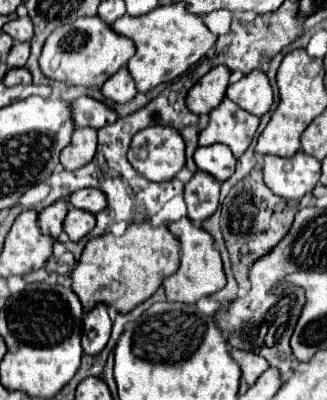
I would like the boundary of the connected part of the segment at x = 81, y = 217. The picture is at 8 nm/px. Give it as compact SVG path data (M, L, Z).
M75 207L69 209L69 213L67 213L67 217L65 217L65 223L63 223L63 229L65 229L65 233L69 235L71 241L79 241L79 239L85 237L93 227L95 227L95 217L93 217L89 211L75 209Z

